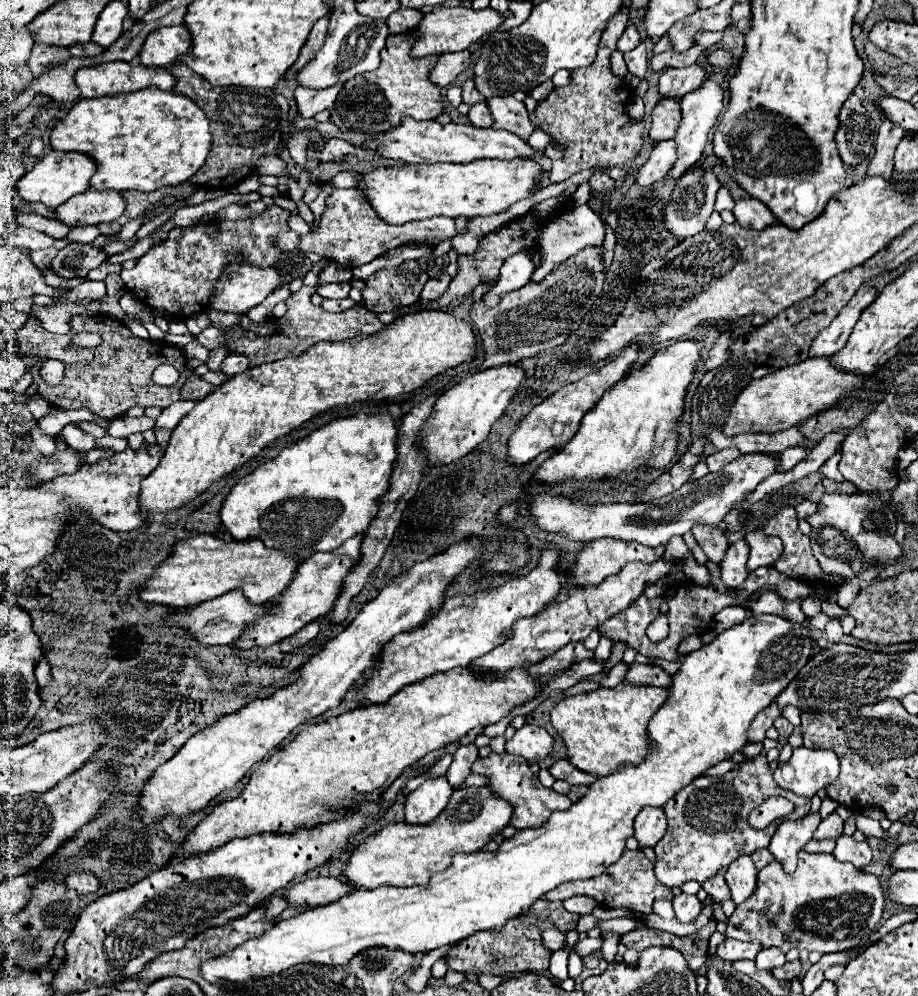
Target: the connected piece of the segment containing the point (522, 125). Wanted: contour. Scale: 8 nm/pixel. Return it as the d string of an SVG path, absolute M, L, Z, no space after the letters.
M497 96L487 100L491 112L493 112L493 128L495 130L507 130L517 134L521 140L529 140L533 134L533 124L529 122L529 112L525 110L525 104L515 100L513 96Z

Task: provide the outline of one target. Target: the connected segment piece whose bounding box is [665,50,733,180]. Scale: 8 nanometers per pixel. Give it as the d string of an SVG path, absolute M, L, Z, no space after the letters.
M717 50L717 52L711 52L707 56L707 64L711 66L711 70L715 74L711 74L703 88L699 88L697 92L691 92L687 96L683 96L679 100L681 104L681 122L679 122L679 128L677 128L677 134L675 134L675 148L677 148L677 162L673 164L673 168L669 170L669 174L665 176L667 180L673 180L673 178L679 178L687 168L691 168L703 154L703 148L707 144L707 136L709 136L709 130L715 126L721 110L723 110L723 80L729 78L725 76L725 72L731 68L731 54L725 52L725 50Z

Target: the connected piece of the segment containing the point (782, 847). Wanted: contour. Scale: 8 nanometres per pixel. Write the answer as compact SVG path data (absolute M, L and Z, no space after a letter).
M807 814L801 820L783 820L777 826L777 832L771 838L769 850L773 852L775 860L779 860L785 872L793 872L797 866L797 852L813 838L817 824L821 822L819 814Z

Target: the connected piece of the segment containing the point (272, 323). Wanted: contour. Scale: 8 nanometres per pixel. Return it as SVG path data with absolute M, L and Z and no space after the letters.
M301 290L287 298L287 314L283 318L271 318L263 324L253 324L247 316L243 316L241 326L247 330L247 334L239 340L231 340L227 336L221 336L221 330L217 330L215 326L205 328L197 336L197 340L207 350L213 350L217 346L225 346L231 352L245 354L251 360L251 366L259 366L263 362L275 362L275 360L281 360L285 356L299 356L309 346L317 344L319 340L347 340L347 338L355 338L359 334L375 334L383 328L379 318L373 312L367 312L367 308L363 304L355 304L353 308L349 308L345 312L331 314L331 312L325 312L321 306L311 304L307 292L301 292Z

